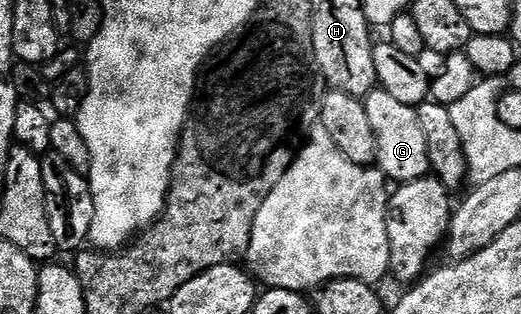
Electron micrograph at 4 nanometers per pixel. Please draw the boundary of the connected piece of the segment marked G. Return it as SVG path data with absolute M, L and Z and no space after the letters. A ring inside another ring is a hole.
M379 89L369 91L363 100L366 118L374 129L378 143L375 166L384 174L385 180L399 185L429 175L432 170L430 149L426 149L426 133L422 133L416 108L402 105L402 101L397 101L390 93Z

